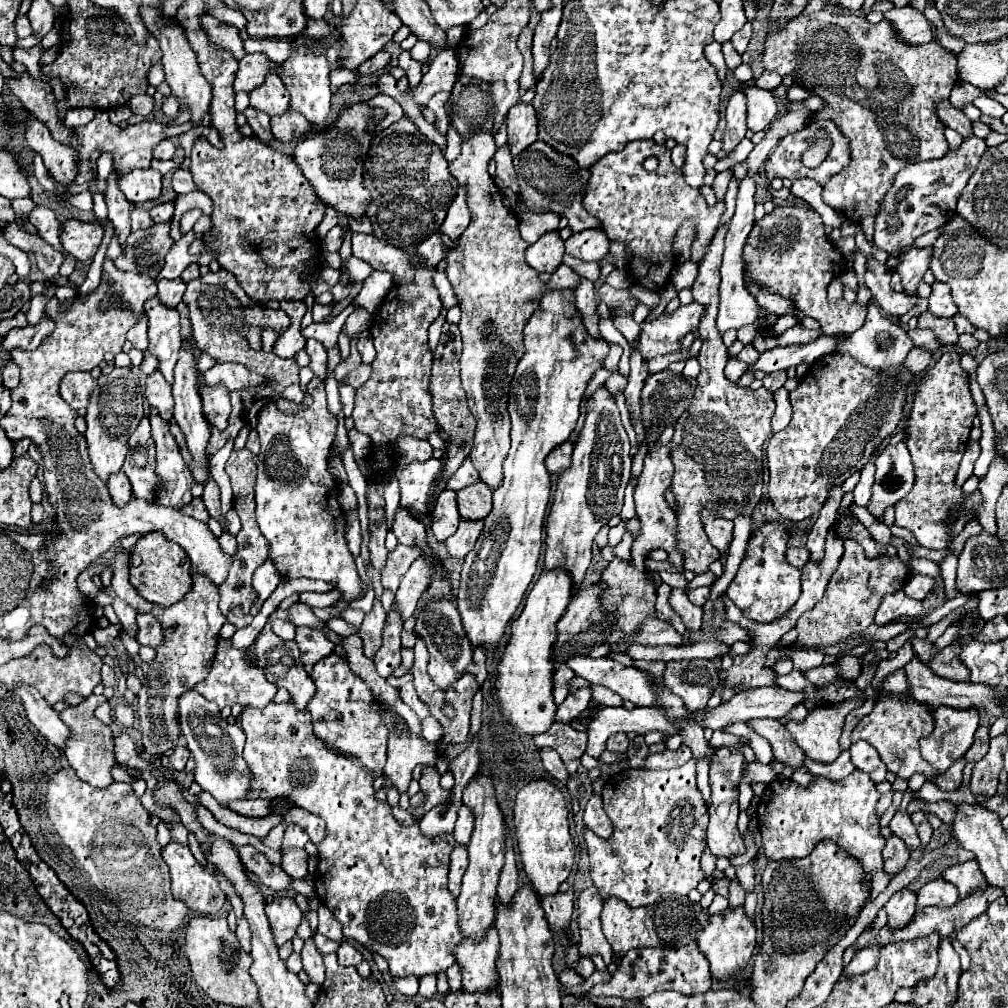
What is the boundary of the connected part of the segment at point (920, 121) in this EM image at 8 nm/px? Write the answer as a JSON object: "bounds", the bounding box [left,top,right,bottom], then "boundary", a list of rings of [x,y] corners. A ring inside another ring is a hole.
{"bounds":[762,10,958,224],"boundary":[[[820,10],[810,16],[800,14],[798,18],[792,18],[792,22],[786,22],[782,30],[770,30],[762,52],[764,70],[778,72],[780,76],[792,76],[794,84],[826,102],[822,110],[814,112],[812,122],[832,120],[850,140],[850,164],[846,170],[834,174],[830,182],[826,182],[822,198],[828,206],[840,210],[856,224],[864,218],[878,218],[886,188],[890,188],[890,182],[894,182],[898,170],[914,162],[926,162],[946,154],[946,126],[938,122],[938,116],[934,114],[934,102],[950,98],[950,92],[958,82],[956,64],[958,58],[954,52],[942,48],[938,42],[910,46],[908,42],[898,40],[898,30],[894,34],[894,26],[890,26],[886,20],[872,24],[858,14],[842,14],[832,10]]]}

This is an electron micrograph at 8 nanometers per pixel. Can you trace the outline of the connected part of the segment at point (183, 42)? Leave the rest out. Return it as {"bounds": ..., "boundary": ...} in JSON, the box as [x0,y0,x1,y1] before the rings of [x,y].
{"bounds":[142,6,212,128],"boundary":[[[142,6],[142,20],[146,22],[146,26],[150,26],[152,34],[156,36],[156,40],[160,42],[160,48],[164,52],[162,56],[162,64],[164,64],[164,72],[166,72],[166,82],[172,88],[172,94],[180,100],[180,104],[190,110],[192,118],[190,122],[194,124],[194,128],[202,126],[202,118],[204,114],[210,112],[210,102],[212,102],[212,88],[206,82],[206,78],[200,74],[200,66],[196,62],[196,52],[190,48],[186,36],[180,30],[180,24],[176,22],[176,18],[162,18],[158,10],[150,8],[150,6]]]}

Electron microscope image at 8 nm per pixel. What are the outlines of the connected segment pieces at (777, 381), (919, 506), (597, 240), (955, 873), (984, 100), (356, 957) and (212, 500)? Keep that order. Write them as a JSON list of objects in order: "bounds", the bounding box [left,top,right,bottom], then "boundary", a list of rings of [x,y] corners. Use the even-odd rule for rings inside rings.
[{"bounds":[764,371,788,392],"boundary":[[[786,371],[774,372],[774,374],[766,374],[764,376],[764,386],[770,388],[772,392],[776,392],[778,388],[784,386],[784,382],[788,379]]]},{"bounds":[894,352,983,550],"boundary":[[[946,352],[932,368],[928,368],[926,376],[916,382],[914,404],[910,412],[910,428],[908,428],[910,438],[906,442],[912,454],[916,478],[910,494],[902,498],[898,506],[894,506],[896,508],[894,524],[908,528],[924,548],[946,550],[950,546],[952,542],[952,536],[948,534],[952,530],[952,522],[948,520],[950,510],[961,506],[959,518],[969,512],[973,512],[976,517],[982,506],[983,498],[978,489],[966,497],[960,488],[954,486],[954,478],[970,438],[974,418],[976,418],[976,406],[970,396],[968,376],[960,366],[960,354]]]},{"bounds":[566,228,610,262],"boundary":[[[602,228],[594,230],[584,230],[584,232],[578,232],[578,234],[572,234],[568,240],[566,240],[566,252],[580,258],[580,260],[594,260],[598,262],[610,248],[610,240],[606,236],[606,232]]]},{"bounds":[942,860,986,898],"boundary":[[[970,860],[970,862],[958,862],[954,866],[948,866],[942,872],[942,878],[946,878],[946,882],[954,884],[960,892],[960,898],[970,894],[974,888],[982,888],[986,886],[986,878],[978,866],[978,862]]]},{"bounds":[972,96,1006,118],"boundary":[[[988,96],[974,98],[972,104],[974,104],[976,108],[980,108],[980,112],[986,114],[986,116],[990,116],[990,118],[1000,118],[1000,116],[1006,112],[1006,108],[1004,108],[1000,102],[996,102],[996,100],[988,98]]]},{"bounds":[336,942,364,966],"boundary":[[[342,942],[340,944],[336,956],[338,956],[338,962],[342,966],[358,966],[364,960],[364,956],[352,944],[348,944],[348,942]]]},{"bounds":[202,476,226,526],"boundary":[[[212,476],[206,480],[202,500],[204,500],[206,510],[210,512],[210,516],[212,516],[212,518],[216,518],[216,520],[220,520],[220,522],[226,526],[226,520],[222,520],[222,518],[220,518],[220,488],[218,488],[218,484],[214,482],[214,478],[212,478]]]}]

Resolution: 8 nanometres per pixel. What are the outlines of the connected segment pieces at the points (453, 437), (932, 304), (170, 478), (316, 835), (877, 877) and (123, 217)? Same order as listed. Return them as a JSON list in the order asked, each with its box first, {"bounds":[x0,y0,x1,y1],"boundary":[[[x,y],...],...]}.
[{"bounds":[430,322,474,498],"boundary":[[[444,322],[442,326],[442,336],[440,342],[436,346],[434,352],[434,366],[432,366],[432,378],[430,378],[430,390],[432,390],[432,404],[434,404],[434,416],[442,428],[444,434],[448,434],[448,446],[446,446],[446,462],[444,462],[444,470],[440,480],[436,482],[434,488],[434,498],[446,488],[448,478],[458,470],[458,466],[462,464],[462,460],[470,454],[472,448],[472,438],[474,438],[474,416],[468,410],[468,402],[466,402],[466,392],[462,390],[462,382],[460,382],[460,374],[458,374],[458,358],[462,354],[462,338],[460,338],[460,330],[456,324],[448,324]]]},{"bounds":[928,280,958,318],"boundary":[[[934,280],[932,284],[932,294],[928,298],[928,310],[940,318],[950,318],[958,312],[956,304],[952,302],[952,296],[950,296],[950,286]]]},{"bounds":[148,408,192,508],"boundary":[[[152,408],[148,418],[152,424],[152,440],[156,444],[156,456],[158,456],[158,468],[156,468],[156,474],[160,478],[158,504],[170,508],[182,508],[192,498],[190,494],[192,474],[180,454],[174,436],[170,434],[168,422],[162,420],[158,410]]]},{"bounds":[284,808,326,844],"boundary":[[[290,808],[290,810],[284,814],[284,820],[294,822],[294,824],[298,824],[300,828],[304,828],[314,844],[322,842],[324,834],[326,834],[326,824],[322,822],[322,818],[316,816],[316,814],[310,814],[310,812],[304,810],[304,808]]]},{"bounds":[869,870,890,901],"boundary":[[[877,870],[874,873],[871,883],[871,894],[869,901],[873,901],[884,890],[890,882],[890,876],[882,870]]]},{"bounds":[104,172,132,246],"boundary":[[[114,172],[108,178],[108,190],[104,192],[104,196],[106,196],[106,206],[108,206],[108,218],[114,224],[118,244],[122,246],[122,242],[126,242],[130,234],[130,206],[132,204],[126,202],[124,194],[120,192]]]}]

